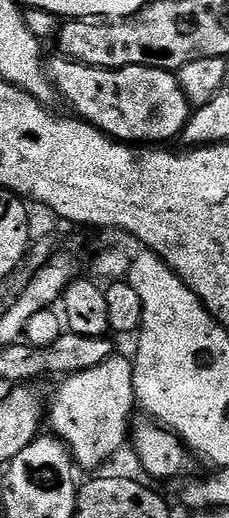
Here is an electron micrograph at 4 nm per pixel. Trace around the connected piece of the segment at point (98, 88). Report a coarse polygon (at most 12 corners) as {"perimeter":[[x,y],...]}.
{"perimeter":[[55,56],[83,121],[129,144],[179,139],[190,103],[170,70]]}

